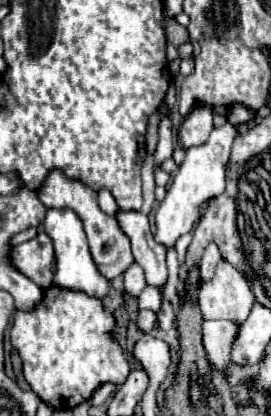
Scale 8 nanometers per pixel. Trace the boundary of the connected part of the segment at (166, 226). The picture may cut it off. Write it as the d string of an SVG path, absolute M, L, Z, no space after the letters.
M226 122L222 126L214 126L210 132L208 142L200 146L190 146L186 150L186 158L180 164L180 168L172 176L172 184L166 192L166 198L160 202L160 208L156 212L156 242L164 244L166 248L174 246L176 240L190 232L194 224L200 220L202 206L224 192L226 188L226 166L230 160L232 142L236 138L238 130L234 124Z

